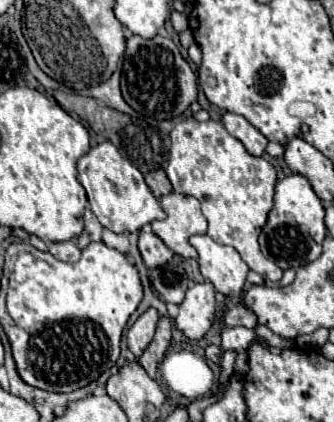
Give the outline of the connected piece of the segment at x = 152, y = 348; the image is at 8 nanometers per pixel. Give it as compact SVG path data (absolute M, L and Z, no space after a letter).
M162 317L156 329L156 335L152 339L152 343L146 347L146 351L142 353L142 357L138 357L136 361L146 369L146 373L150 377L156 377L156 369L158 363L162 361L168 345L170 345L170 331L172 331L172 321L168 317Z

